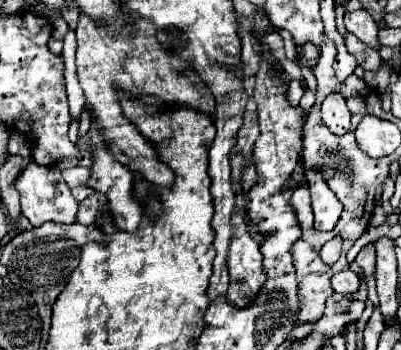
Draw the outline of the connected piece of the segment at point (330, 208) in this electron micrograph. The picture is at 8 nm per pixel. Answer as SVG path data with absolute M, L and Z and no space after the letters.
M301 165L293 173L293 186L298 187L303 182L311 187L311 199L313 199L313 213L315 213L315 229L331 231L341 215L343 205L333 195L333 191L327 187L325 179L317 175L317 171L305 171Z

